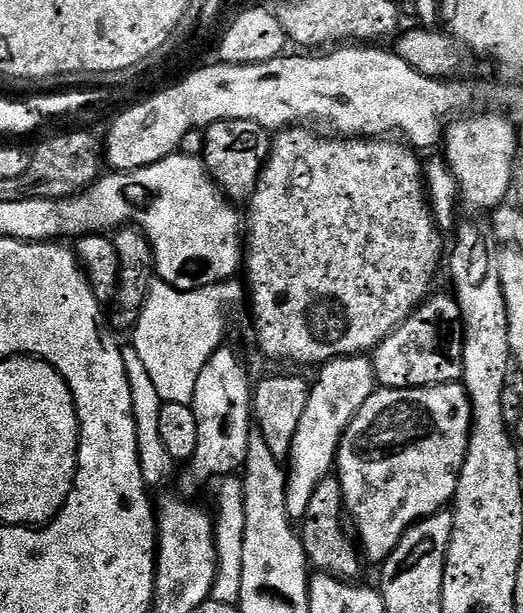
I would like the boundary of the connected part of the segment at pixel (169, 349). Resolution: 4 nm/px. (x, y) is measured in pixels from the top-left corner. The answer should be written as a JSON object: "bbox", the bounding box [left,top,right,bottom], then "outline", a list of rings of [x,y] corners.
{"bbox":[130,279,232,404],"outline":[[[159,279],[149,280],[138,323],[130,330],[130,347],[138,351],[138,359],[142,359],[161,402],[192,404],[194,383],[198,383],[202,367],[206,367],[208,360],[225,344],[224,328],[228,325],[232,287],[228,283],[217,283],[178,289]]]}

